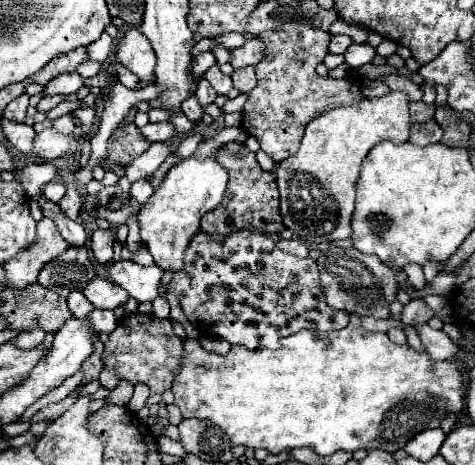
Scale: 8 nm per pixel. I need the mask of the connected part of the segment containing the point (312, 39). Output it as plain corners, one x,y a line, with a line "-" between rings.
292,21
278,33
262,33
260,39
268,49
266,57
254,67
258,83
248,93
248,101
242,111
242,125
252,137
258,139
262,151
280,163
298,151
304,129
312,119
328,109
352,105
364,95
360,85
356,87
350,79
330,79
316,75
314,67
328,53
328,33
312,29
312,25
300,25
298,21

